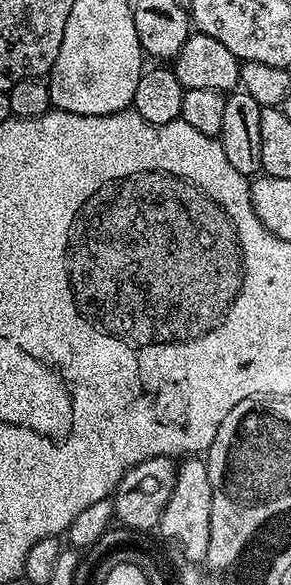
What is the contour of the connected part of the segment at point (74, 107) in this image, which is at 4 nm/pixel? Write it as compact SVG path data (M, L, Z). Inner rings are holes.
M70 18L66 20L62 48L58 48L58 56L47 79L50 100L55 109L74 112L78 116L106 116L122 112L131 107L134 88L138 88L138 80L145 69L146 55L132 18Z

